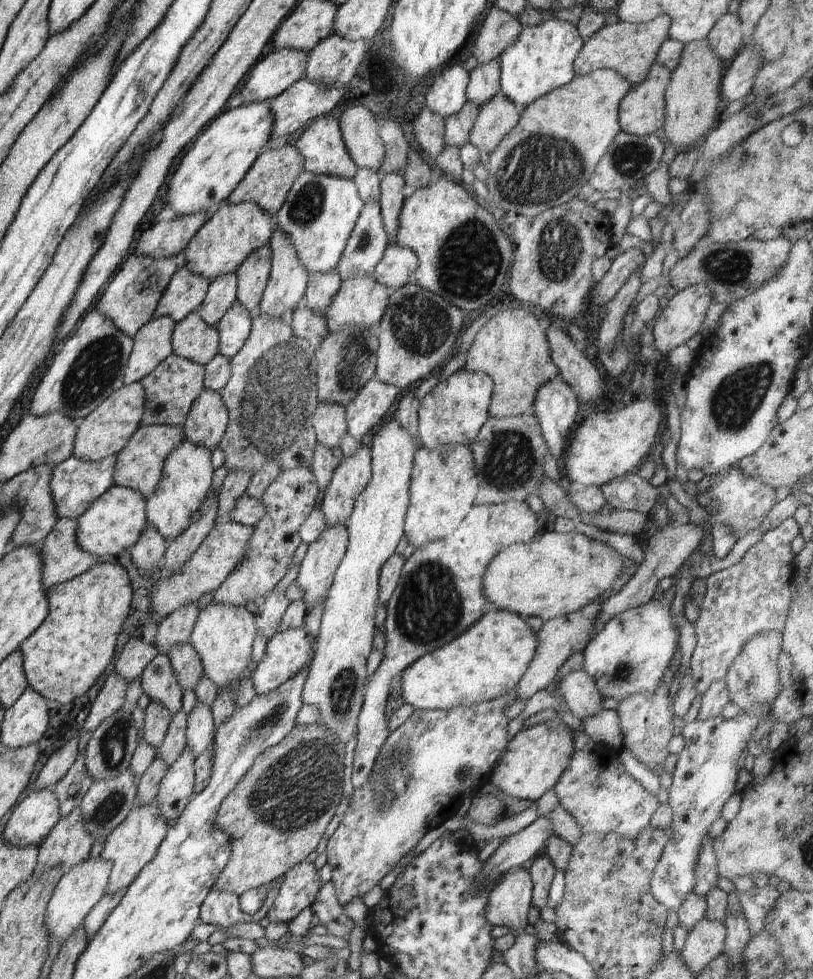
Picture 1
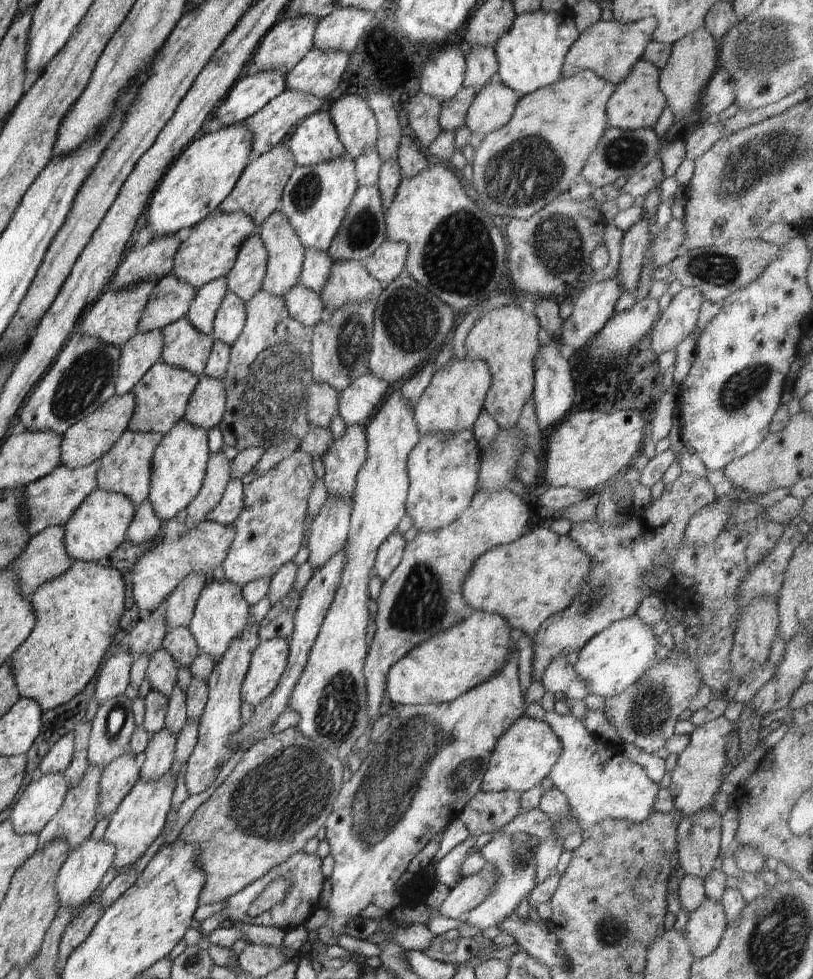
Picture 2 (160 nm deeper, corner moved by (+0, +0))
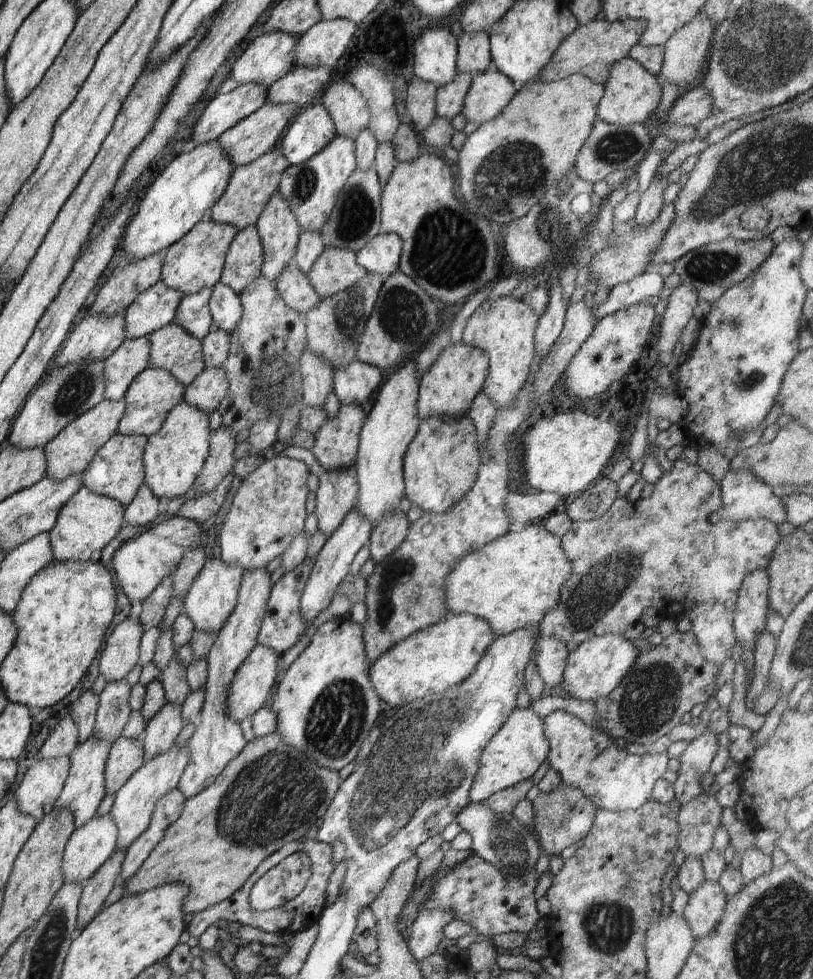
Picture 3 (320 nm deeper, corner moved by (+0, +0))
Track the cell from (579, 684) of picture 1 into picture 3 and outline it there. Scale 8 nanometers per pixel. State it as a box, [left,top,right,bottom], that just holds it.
[533,635,569,691]

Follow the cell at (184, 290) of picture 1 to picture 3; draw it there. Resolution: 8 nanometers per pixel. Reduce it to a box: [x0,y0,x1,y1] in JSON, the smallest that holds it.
[124,281,183,338]

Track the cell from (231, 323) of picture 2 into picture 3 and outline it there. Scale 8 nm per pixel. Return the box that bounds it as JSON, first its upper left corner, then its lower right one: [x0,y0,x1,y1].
[209,280,243,334]

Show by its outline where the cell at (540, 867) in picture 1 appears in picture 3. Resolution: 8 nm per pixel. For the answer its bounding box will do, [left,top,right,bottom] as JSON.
[531,784,597,856]

